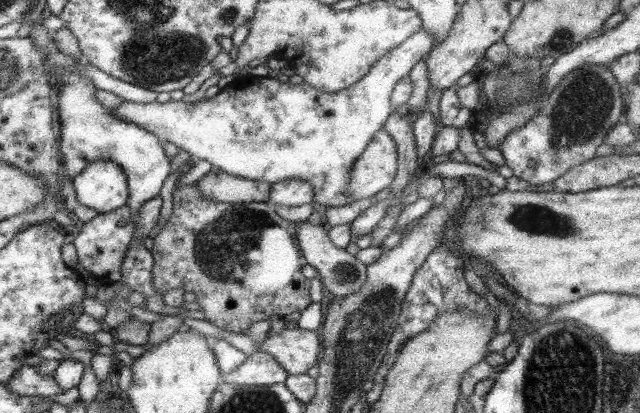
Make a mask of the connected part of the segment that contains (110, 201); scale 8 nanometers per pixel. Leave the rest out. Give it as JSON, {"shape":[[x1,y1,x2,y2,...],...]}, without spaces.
{"shape":[[91,163,81,174,73,177,79,203,103,214,119,210,129,201,129,180,117,163]]}

